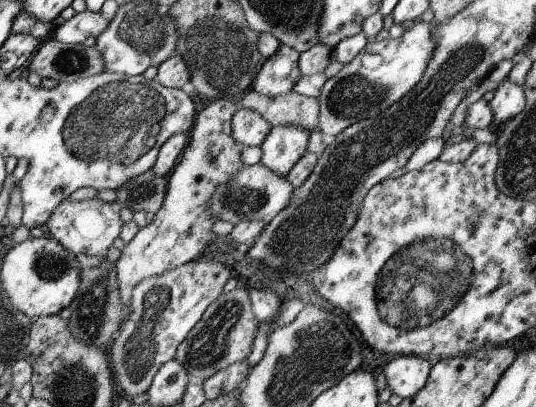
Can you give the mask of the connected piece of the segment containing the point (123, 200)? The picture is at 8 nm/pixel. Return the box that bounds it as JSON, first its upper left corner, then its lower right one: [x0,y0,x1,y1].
[114,169,167,213]

